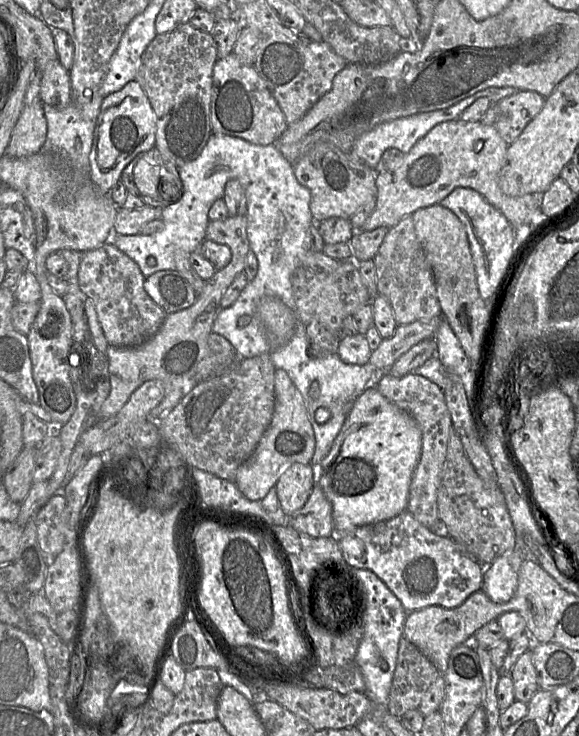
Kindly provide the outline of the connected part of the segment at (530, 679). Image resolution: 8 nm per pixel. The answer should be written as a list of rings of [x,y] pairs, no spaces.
[[[527,650],[518,658],[510,675],[513,680],[515,699],[528,704],[539,689],[531,650]]]

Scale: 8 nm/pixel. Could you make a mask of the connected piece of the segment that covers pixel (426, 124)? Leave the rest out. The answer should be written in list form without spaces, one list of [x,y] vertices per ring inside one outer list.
[[[513,87],[487,88],[461,100],[460,102],[448,108],[423,112],[409,117],[399,118],[382,123],[358,137],[353,145],[351,154],[353,154],[355,157],[358,157],[377,174],[376,168],[385,150],[389,148],[397,148],[406,154],[412,149],[416,142],[424,137],[431,129],[440,123],[458,119],[462,112],[472,105],[476,100],[480,98],[488,98],[492,103],[497,103],[501,99],[511,96],[517,92],[518,90]]]

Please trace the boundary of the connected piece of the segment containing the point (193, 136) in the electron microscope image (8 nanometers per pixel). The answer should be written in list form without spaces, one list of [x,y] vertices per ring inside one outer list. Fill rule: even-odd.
[[[189,22],[172,31],[157,34],[141,57],[135,80],[145,91],[156,114],[155,147],[177,167],[195,160],[212,134],[211,97],[213,67],[217,59],[217,46],[213,36],[193,27]]]

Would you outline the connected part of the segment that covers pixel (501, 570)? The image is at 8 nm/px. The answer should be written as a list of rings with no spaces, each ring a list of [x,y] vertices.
[[[519,548],[496,558],[485,567],[481,590],[494,602],[509,601],[517,590],[518,572],[525,559]]]

